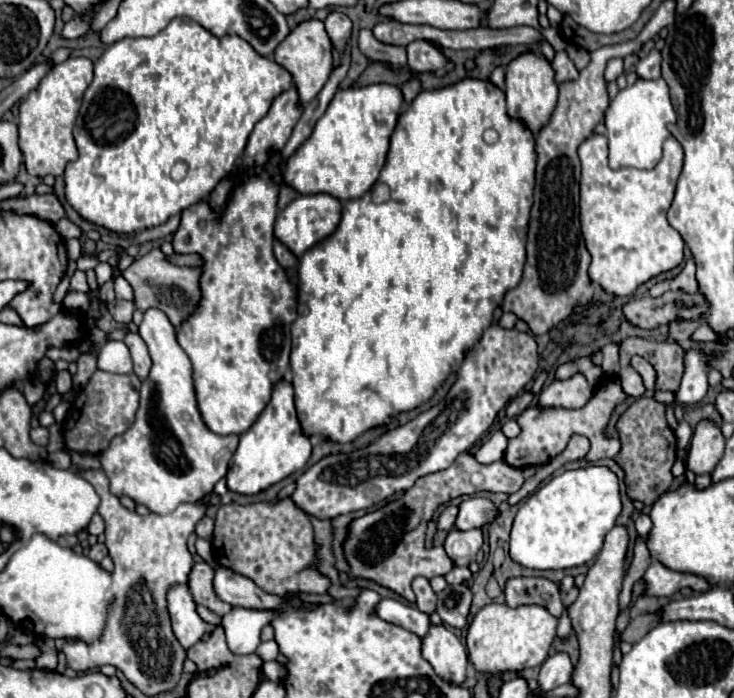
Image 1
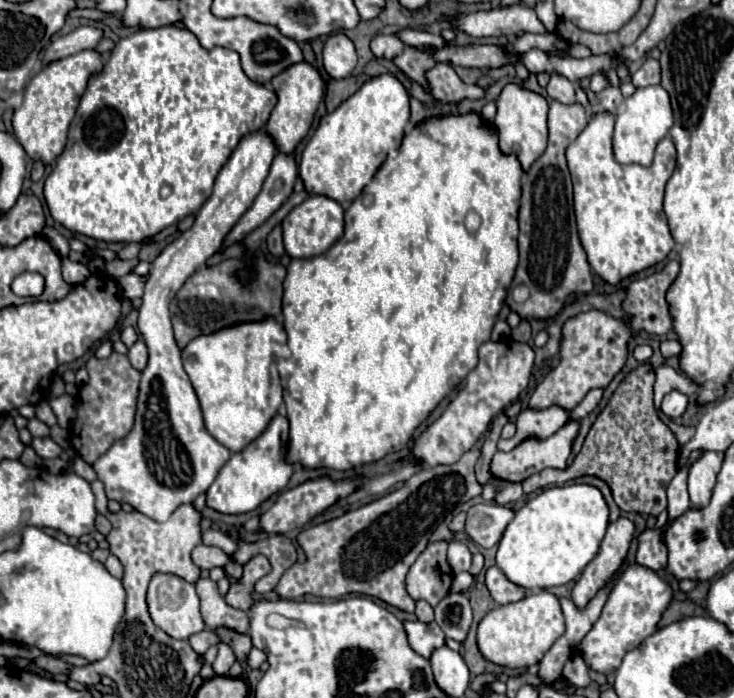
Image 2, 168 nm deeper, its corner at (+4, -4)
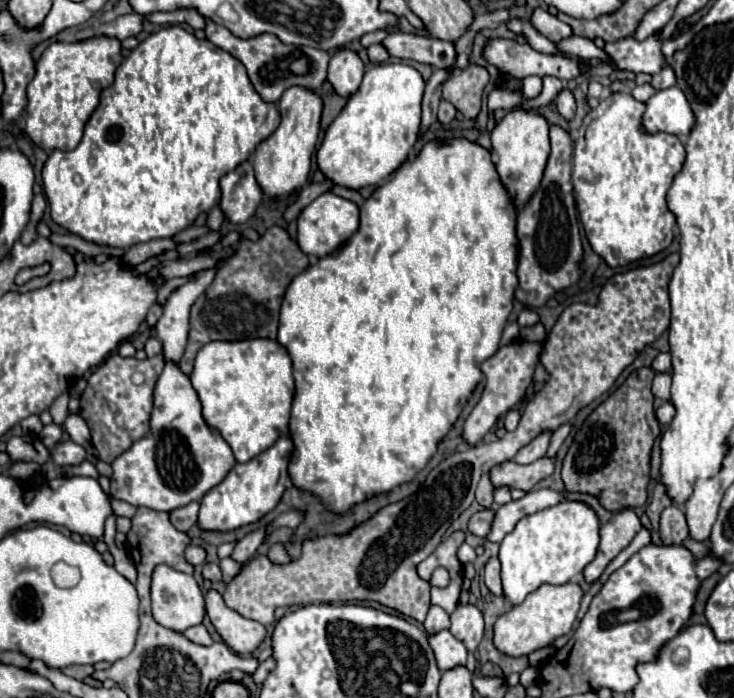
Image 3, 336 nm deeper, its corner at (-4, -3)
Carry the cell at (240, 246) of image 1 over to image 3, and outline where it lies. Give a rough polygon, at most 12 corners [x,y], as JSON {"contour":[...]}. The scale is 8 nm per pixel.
{"contour":[[212,341],[190,381],[238,463],[288,431],[278,341]]}

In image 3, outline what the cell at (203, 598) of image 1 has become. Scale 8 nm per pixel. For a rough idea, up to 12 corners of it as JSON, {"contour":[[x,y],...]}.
{"contour":[[206,593],[206,613],[236,655],[252,655],[266,627]]}

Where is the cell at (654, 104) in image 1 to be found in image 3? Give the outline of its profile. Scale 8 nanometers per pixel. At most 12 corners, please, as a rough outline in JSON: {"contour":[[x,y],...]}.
{"contour":[[680,87],[646,101],[650,133],[688,135],[694,113]]}

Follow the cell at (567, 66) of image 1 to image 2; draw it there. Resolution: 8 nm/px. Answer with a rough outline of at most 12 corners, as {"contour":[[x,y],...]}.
{"contour":[[558,72],[546,86],[550,98],[564,104],[576,100],[574,84]]}

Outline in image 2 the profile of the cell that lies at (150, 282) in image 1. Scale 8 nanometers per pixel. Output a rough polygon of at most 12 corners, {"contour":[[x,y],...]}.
{"contour":[[256,252],[202,266],[170,302],[180,348],[238,322],[282,318],[286,268]]}

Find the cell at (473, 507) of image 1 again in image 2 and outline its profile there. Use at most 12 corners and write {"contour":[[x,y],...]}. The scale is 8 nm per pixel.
{"contour":[[476,504],[464,532],[492,548],[512,520],[500,504]]}

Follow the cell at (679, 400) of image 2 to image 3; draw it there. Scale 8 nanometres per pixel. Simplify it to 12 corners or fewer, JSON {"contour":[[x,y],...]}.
{"contour":[[662,403],[656,409],[656,419],[660,425],[668,425],[674,417],[674,407]]}

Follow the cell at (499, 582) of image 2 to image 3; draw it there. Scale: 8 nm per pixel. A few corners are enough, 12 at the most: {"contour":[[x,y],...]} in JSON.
{"contour":[[490,557],[484,583],[494,595],[502,595],[500,561]]}

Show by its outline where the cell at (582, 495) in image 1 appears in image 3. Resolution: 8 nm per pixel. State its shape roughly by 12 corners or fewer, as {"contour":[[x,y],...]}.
{"contour":[[578,501],[520,519],[502,543],[504,599],[564,585],[594,559]]}

